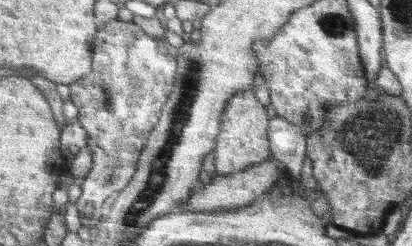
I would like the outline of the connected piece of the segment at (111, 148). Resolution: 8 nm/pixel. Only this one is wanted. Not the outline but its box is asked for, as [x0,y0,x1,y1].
[71,19,179,230]

